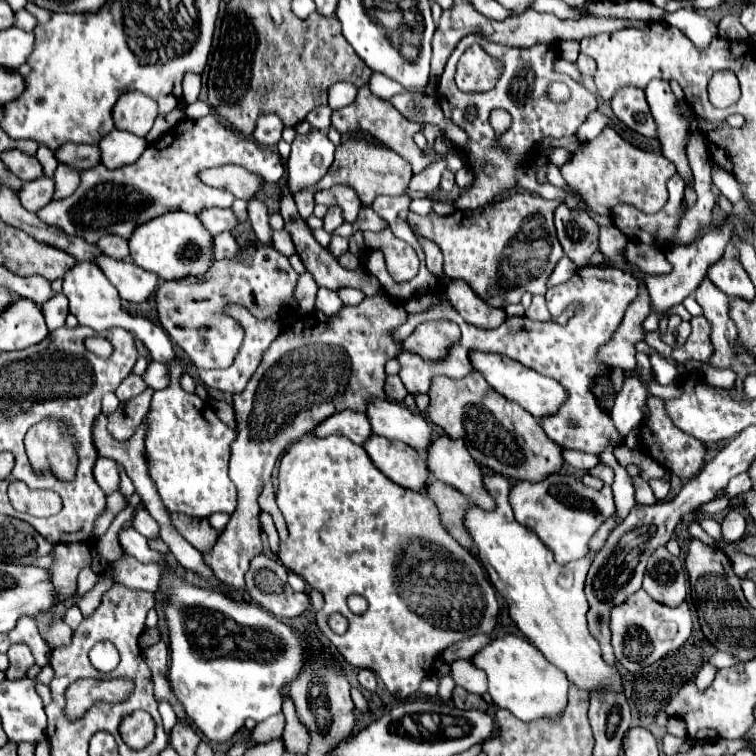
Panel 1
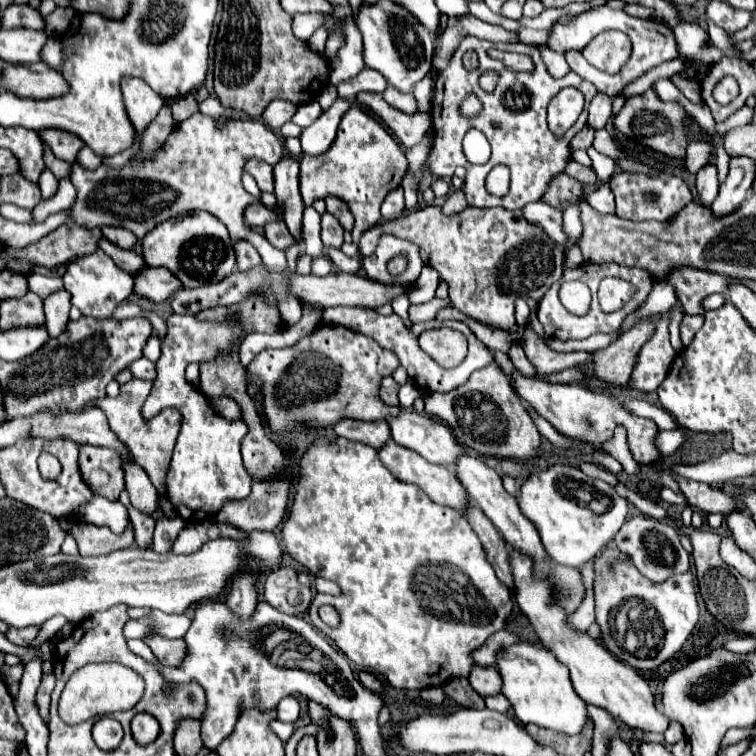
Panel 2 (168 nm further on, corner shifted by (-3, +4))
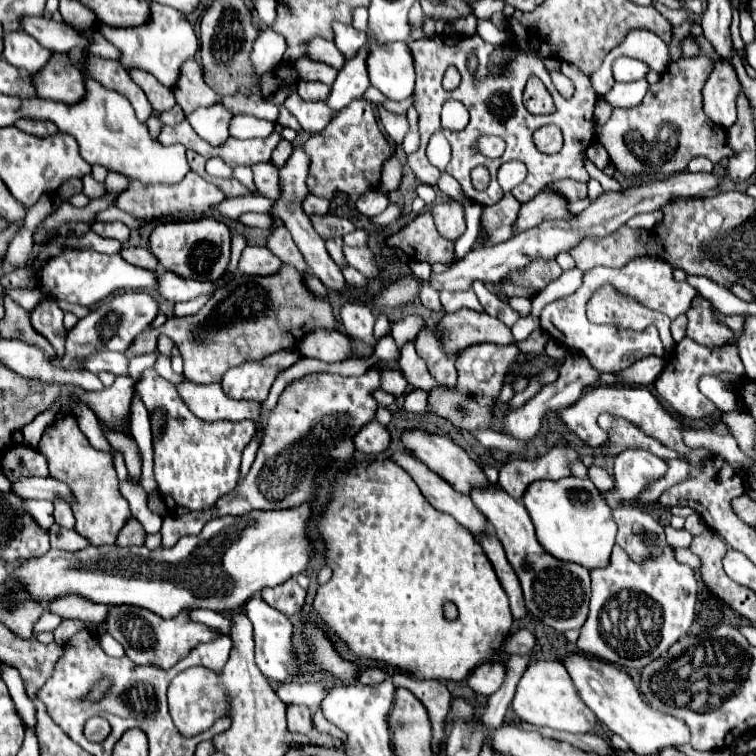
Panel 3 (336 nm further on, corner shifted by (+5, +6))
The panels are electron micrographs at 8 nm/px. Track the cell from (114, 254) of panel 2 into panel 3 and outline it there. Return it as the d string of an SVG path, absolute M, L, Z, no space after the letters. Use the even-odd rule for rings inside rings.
M127 247L127 249L121 249L121 255L123 255L125 261L129 261L129 263L133 263L137 267L149 269L149 271L155 271L159 267L159 261L155 261L155 255L149 249Z

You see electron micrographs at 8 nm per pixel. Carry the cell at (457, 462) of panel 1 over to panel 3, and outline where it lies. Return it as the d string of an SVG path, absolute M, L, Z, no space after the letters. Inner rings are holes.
M499 487L475 489L471 491L471 499L475 507L495 527L495 533L507 553L507 559L521 581L529 613L559 633L565 633L569 629L581 629L589 613L589 595L591 595L589 569L551 557L537 541L535 527L525 505L503 493L503 489Z

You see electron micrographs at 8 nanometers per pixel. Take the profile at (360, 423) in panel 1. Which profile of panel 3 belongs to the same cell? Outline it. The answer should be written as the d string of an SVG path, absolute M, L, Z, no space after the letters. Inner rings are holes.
M371 421L355 435L355 447L363 455L379 455L389 447L389 443L391 443L389 431L377 421Z

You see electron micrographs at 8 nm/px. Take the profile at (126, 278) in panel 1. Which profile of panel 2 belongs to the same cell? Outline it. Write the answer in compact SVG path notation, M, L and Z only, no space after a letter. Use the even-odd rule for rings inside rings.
M145 267L133 275L133 293L147 297L155 303L163 303L173 297L181 287L181 281L165 267Z

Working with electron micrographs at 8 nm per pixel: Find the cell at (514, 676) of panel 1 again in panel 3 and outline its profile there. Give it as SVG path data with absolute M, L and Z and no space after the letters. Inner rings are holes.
M535 661L525 669L513 699L513 711L525 723L569 733L589 733L597 721L595 713L591 713L591 709L583 705L579 693L575 693L575 685L559 661Z

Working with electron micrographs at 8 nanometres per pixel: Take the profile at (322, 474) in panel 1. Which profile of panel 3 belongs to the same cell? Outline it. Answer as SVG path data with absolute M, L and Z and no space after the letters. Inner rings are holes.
M373 461L373 463L359 463L349 471L339 471L337 477L331 481L331 503L323 511L325 517L321 517L319 531L327 543L327 565L333 569L333 577L326 585L321 585L321 589L315 595L313 609L317 611L319 619L337 635L341 637L349 649L357 657L373 659L379 665L385 665L389 669L405 671L415 679L437 679L437 681L463 681L479 663L493 659L493 655L501 649L505 643L509 629L513 625L513 615L509 611L509 601L507 595L503 593L503 587L499 585L499 579L495 577L495 571L491 569L491 561L487 561L487 555L483 553L483 547L479 541L463 529L455 519L439 513L431 505L427 505L427 499L421 495L419 487L415 481L405 473L403 467L399 467L393 461ZM453 601L459 609L459 617L455 621L447 621L443 617L443 603Z

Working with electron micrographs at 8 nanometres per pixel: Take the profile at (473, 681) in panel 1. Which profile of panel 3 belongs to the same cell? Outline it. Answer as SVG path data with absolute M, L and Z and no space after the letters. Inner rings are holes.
M485 661L469 677L471 689L481 695L491 695L499 691L503 681L505 681L505 665L501 661Z

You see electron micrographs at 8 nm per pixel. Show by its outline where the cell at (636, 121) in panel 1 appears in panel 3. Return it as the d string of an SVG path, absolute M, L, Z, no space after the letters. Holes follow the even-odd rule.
M705 55L671 61L659 83L649 87L645 101L631 109L613 109L611 119L599 131L599 143L607 149L623 177L667 177L685 171L687 163L699 155L713 163L731 157L731 149L727 149L727 131L703 113L701 103L701 91L713 65L715 61Z

